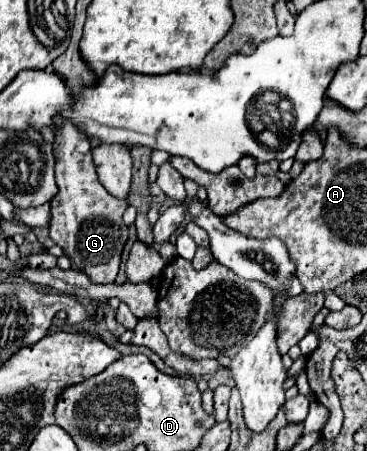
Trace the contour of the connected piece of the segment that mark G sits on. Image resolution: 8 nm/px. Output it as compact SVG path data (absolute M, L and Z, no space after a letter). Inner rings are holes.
M63 125L63 131L59 129L59 133L55 133L53 151L57 159L55 177L59 193L51 201L49 237L71 259L71 267L81 269L93 283L113 283L119 273L123 245L129 239L129 227L123 223L123 213L129 205L109 195L99 183L91 159L91 143L75 125Z

